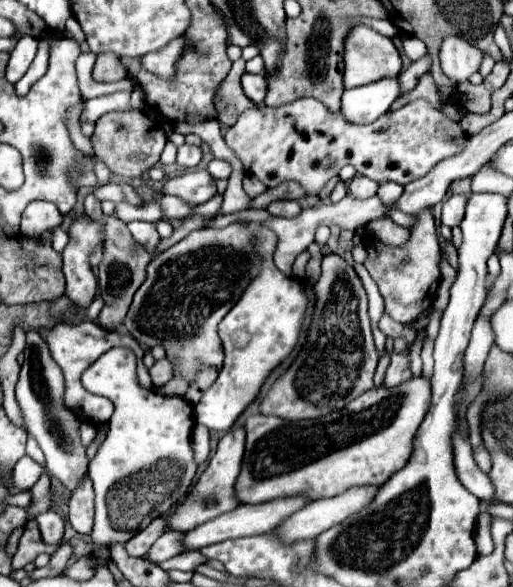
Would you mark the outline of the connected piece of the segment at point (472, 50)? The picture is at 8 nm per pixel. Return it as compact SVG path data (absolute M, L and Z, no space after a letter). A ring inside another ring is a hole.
M456 35L444 37L440 47L440 65L444 75L454 81L456 85L466 83L472 73L478 71L478 65L482 61L482 51L478 51L474 45L466 43L466 39L460 39ZM444 41L454 41L452 45L444 45Z

